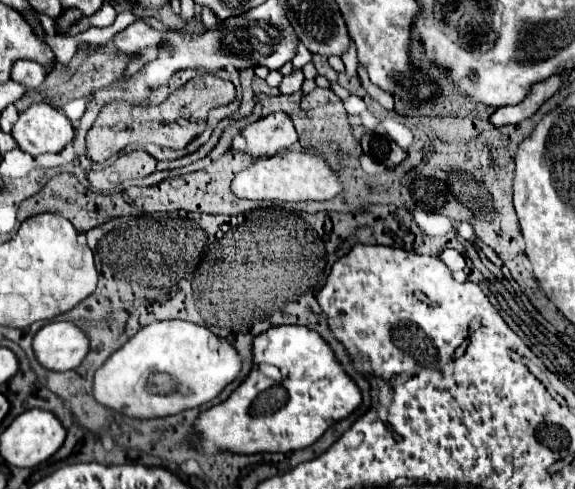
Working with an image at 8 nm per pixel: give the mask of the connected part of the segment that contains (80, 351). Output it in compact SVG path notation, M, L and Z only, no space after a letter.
M51 322L33 336L33 352L43 368L65 372L81 364L89 352L89 340L71 322Z

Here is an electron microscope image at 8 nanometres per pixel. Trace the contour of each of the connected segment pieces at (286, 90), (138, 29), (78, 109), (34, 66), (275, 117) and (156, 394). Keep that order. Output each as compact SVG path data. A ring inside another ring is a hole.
M295 70L283 78L279 90L281 90L281 94L293 94L293 92L301 90L301 84L303 84L303 74L301 74L301 70Z
M141 20L133 22L127 30L115 34L117 48L127 54L141 54L145 48L159 46L159 40L163 40L163 30L157 30Z
M77 98L77 100L71 100L63 106L63 112L69 120L79 120L85 112L85 106L87 106L87 100L85 98Z
M17 60L11 74L11 78L17 84L25 86L27 90L35 90L45 80L45 76L47 76L47 70L33 60Z
M273 112L255 124L243 126L239 136L245 140L245 154L251 158L269 158L279 150L293 148L297 144L297 132L293 122L283 112Z
M163 320L141 328L93 376L93 396L101 406L129 418L151 420L203 406L217 398L241 370L237 350L203 326ZM135 410L135 412L129 412Z

